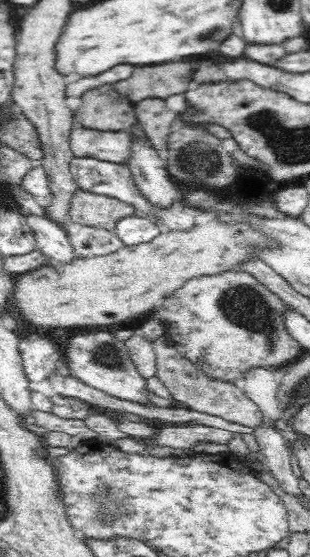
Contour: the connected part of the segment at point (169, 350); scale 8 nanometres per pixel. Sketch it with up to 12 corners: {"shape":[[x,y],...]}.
{"shape":[[152,343],[156,377],[191,410],[254,428],[259,406],[238,383],[210,379]]}

